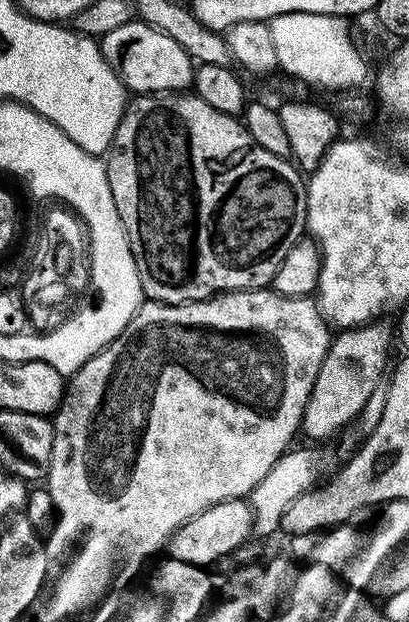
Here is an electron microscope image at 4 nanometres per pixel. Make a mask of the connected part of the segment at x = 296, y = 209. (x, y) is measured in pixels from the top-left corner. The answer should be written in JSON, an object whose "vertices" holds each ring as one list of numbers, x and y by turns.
{"vertices":[[195,92,139,94,131,97,126,103,114,139,109,144,104,165,116,212,124,224,130,251,136,260,142,292,149,301,162,302,165,306,180,306,183,302,205,302,207,298,228,294,232,290,260,290,269,287,280,264,284,264,284,256,292,252,297,242,303,241,306,230,306,182,298,167,293,161,272,156,272,152,264,152,264,148,252,140,245,125,237,117,212,108]]}

